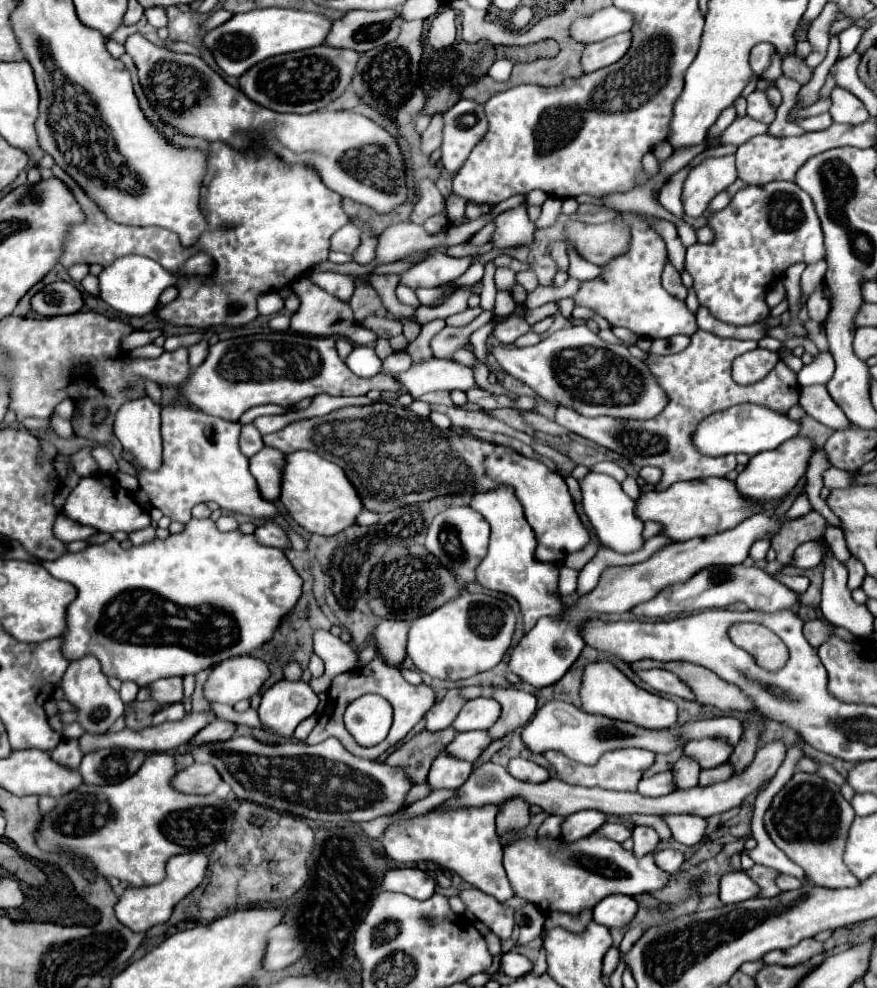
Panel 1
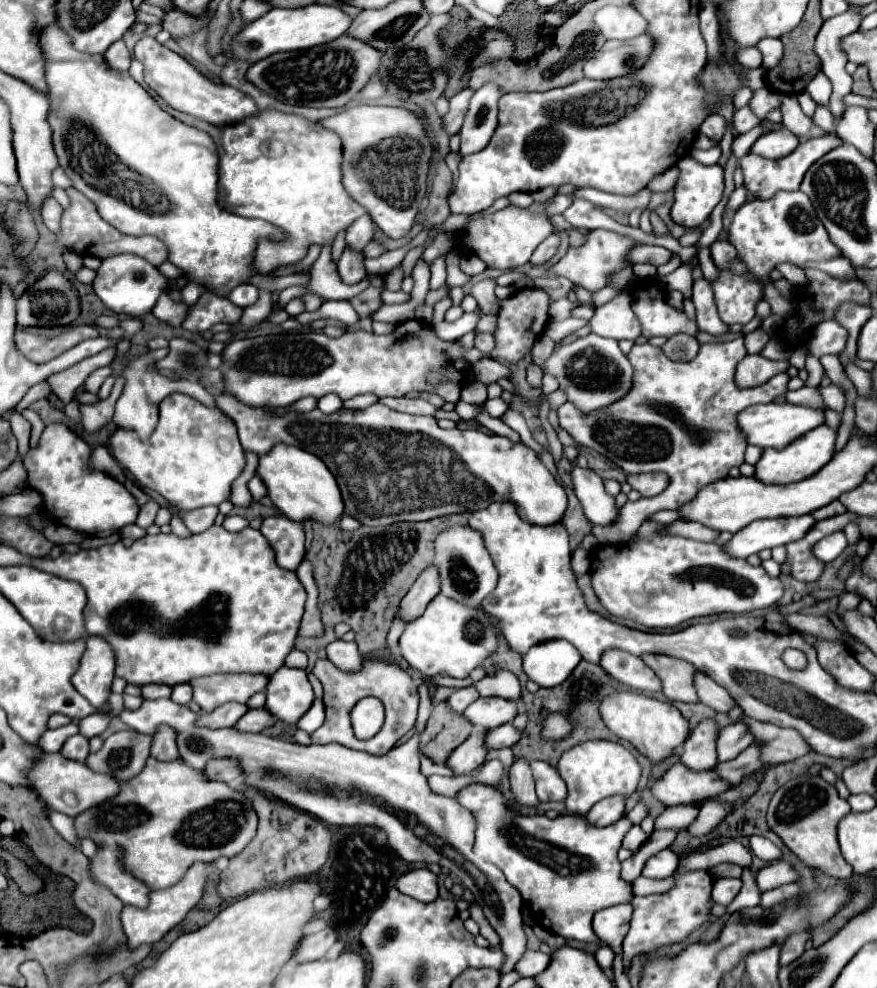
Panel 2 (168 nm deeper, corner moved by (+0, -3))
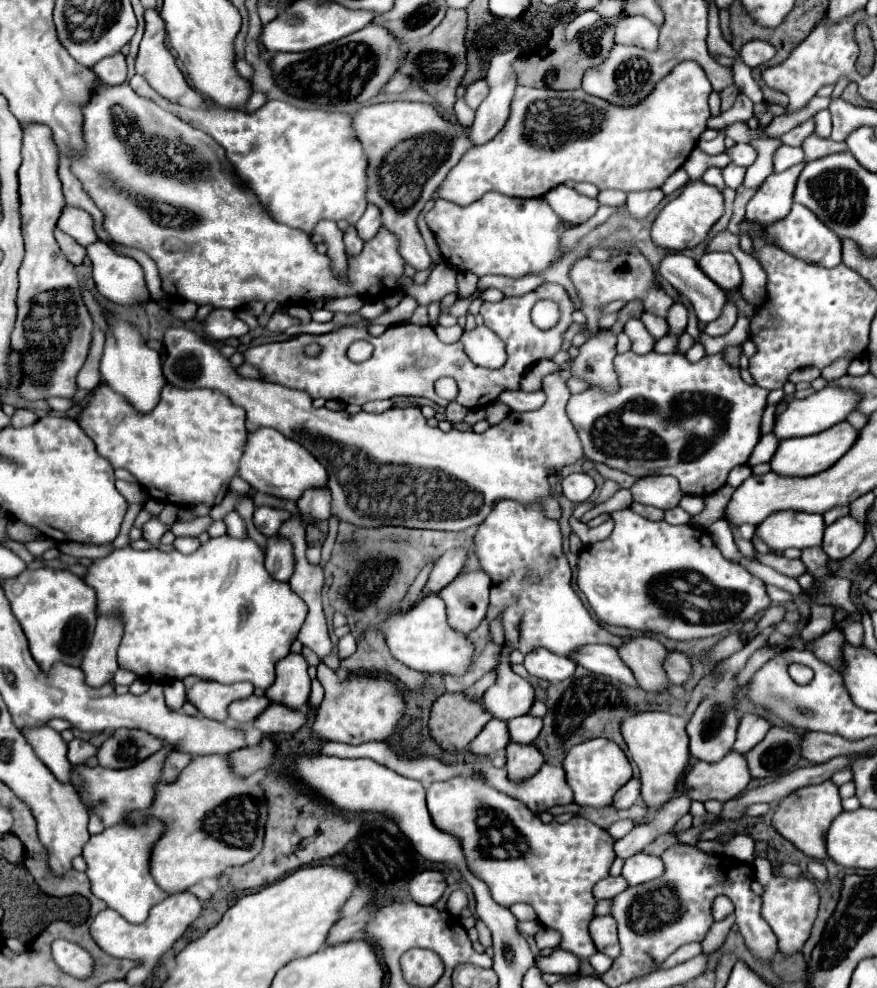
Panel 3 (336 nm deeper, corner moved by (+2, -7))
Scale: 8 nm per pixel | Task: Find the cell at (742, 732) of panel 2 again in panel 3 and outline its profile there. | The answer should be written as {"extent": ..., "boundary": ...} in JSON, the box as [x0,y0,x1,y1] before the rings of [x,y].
{"extent":[732,714,770,754],"boundary":[[[754,714],[744,716],[740,720],[738,732],[736,732],[736,742],[734,742],[732,750],[740,752],[740,754],[746,754],[752,746],[756,746],[766,736],[768,730],[770,730],[770,724],[764,718],[754,716]]]}

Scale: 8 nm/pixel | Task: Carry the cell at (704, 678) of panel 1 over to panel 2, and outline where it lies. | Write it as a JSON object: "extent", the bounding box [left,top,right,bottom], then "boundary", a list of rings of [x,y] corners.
{"extent":[642,654,698,702],"boundary":[[[644,654],[642,660],[660,678],[662,694],[668,700],[698,702],[698,696],[694,692],[696,668],[690,662],[684,662],[672,656],[664,656],[664,654]]]}

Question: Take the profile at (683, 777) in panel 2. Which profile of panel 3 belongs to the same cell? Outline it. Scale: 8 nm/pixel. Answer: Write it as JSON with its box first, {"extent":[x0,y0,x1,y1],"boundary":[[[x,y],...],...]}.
{"extent":[682,752,750,802],"boundary":[[[728,752],[720,762],[696,762],[682,778],[684,794],[690,800],[706,802],[710,798],[716,800],[732,800],[736,798],[750,782],[748,766],[744,756],[738,752]]]}

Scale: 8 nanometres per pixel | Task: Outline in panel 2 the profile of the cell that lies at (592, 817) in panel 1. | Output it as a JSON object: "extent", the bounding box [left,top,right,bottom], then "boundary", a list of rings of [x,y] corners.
{"extent":[586,796,626,826],"boundary":[[[626,796],[604,798],[598,804],[594,804],[594,808],[588,812],[586,820],[590,820],[590,824],[610,826],[610,824],[614,824],[614,822],[618,822],[622,818],[624,806],[626,806]]]}

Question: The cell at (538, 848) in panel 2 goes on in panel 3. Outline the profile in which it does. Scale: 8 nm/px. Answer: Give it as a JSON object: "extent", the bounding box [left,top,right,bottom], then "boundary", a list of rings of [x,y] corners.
{"extent":[426,776,616,958],"boundary":[[[468,776],[452,778],[446,782],[434,782],[428,788],[426,800],[434,824],[444,832],[460,838],[470,870],[490,886],[492,898],[498,904],[504,906],[512,906],[516,902],[530,904],[536,910],[540,924],[560,932],[562,950],[568,950],[578,958],[590,958],[592,954],[596,954],[596,946],[592,944],[588,932],[588,924],[594,918],[594,908],[598,904],[592,890],[598,880],[610,876],[610,866],[616,858],[614,852],[616,840],[604,828],[592,824],[582,816],[572,816],[566,824],[556,822],[544,824],[534,812],[528,810],[524,802],[490,788],[482,780]]]}

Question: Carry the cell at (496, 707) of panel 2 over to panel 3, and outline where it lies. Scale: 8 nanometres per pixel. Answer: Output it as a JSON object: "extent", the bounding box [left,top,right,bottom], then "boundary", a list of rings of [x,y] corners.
{"extent":[478,645,534,722],"boundary":[[[503,645],[500,664],[498,664],[498,680],[478,700],[478,704],[488,714],[492,714],[492,718],[504,720],[504,722],[516,716],[528,714],[534,702],[534,688],[524,678],[512,672],[509,662],[510,654],[510,648]]]}

